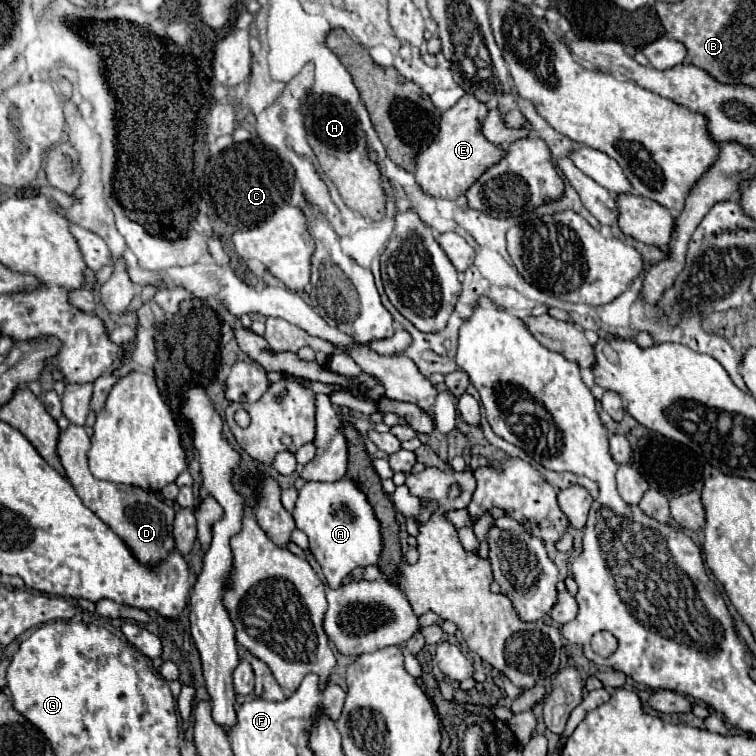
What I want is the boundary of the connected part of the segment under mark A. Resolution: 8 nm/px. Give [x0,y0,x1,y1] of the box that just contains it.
[292,478,382,590]

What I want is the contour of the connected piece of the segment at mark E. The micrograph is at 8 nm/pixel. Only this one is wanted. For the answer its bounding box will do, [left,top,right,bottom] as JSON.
[414,94,504,200]

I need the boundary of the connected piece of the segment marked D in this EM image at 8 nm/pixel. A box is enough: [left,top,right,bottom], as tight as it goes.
[58,424,176,568]

